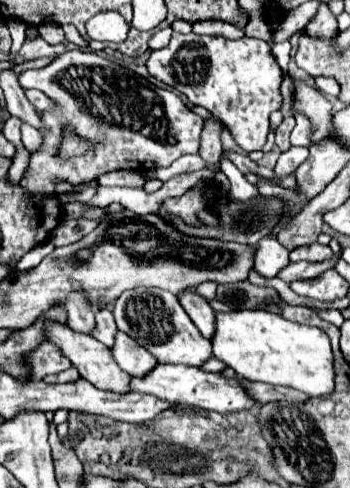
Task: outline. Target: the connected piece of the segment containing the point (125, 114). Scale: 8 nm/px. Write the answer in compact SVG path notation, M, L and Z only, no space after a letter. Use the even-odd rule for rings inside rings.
M64 52L46 68L24 70L18 76L18 82L24 90L42 90L58 104L54 110L42 112L42 128L38 128L42 134L42 146L30 156L30 172L20 180L22 190L38 198L54 196L54 188L60 182L80 184L96 180L104 172L122 168L146 170L170 166L182 154L198 154L204 118L186 108L174 92L154 86L146 78L98 56L96 52ZM62 124L72 126L80 136L96 140L96 150L86 152L80 158L60 160L57 153L58 138L62 138L64 128Z

